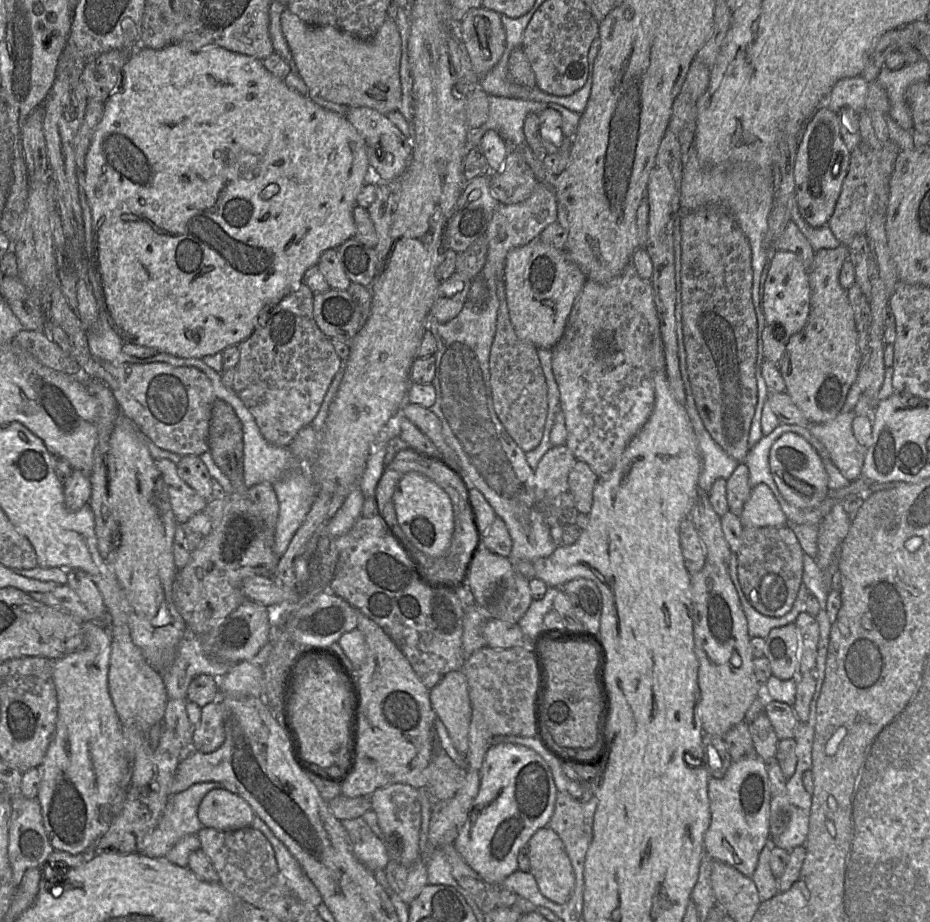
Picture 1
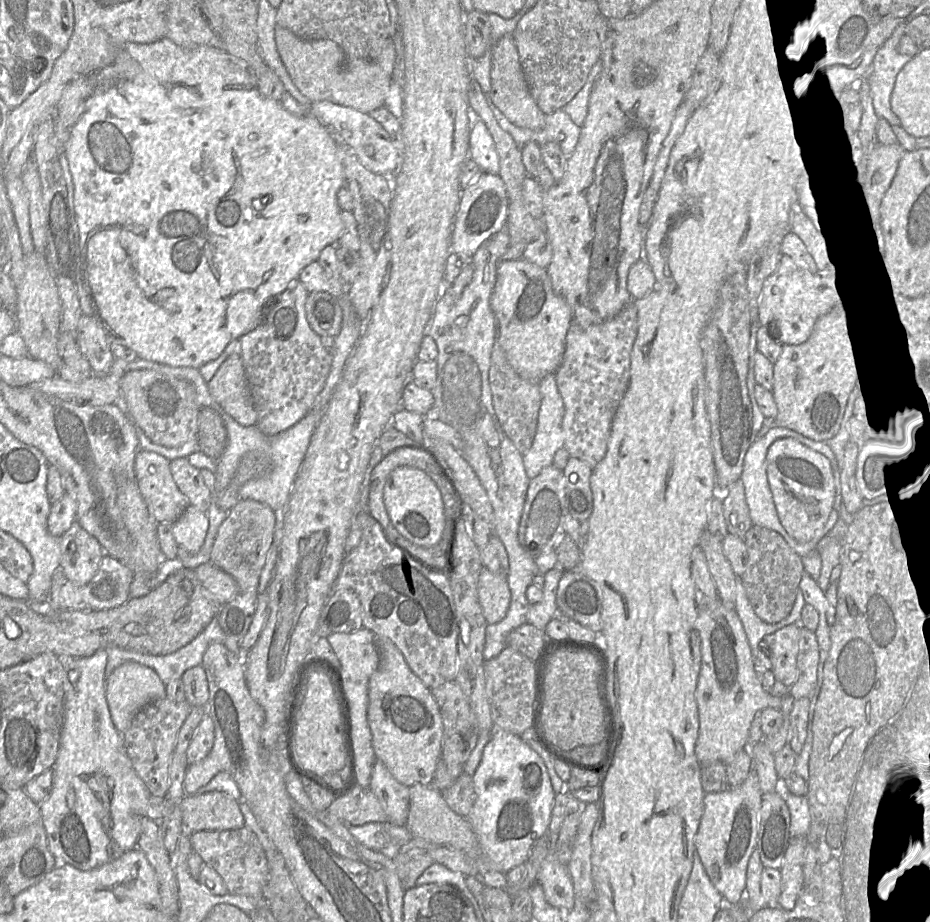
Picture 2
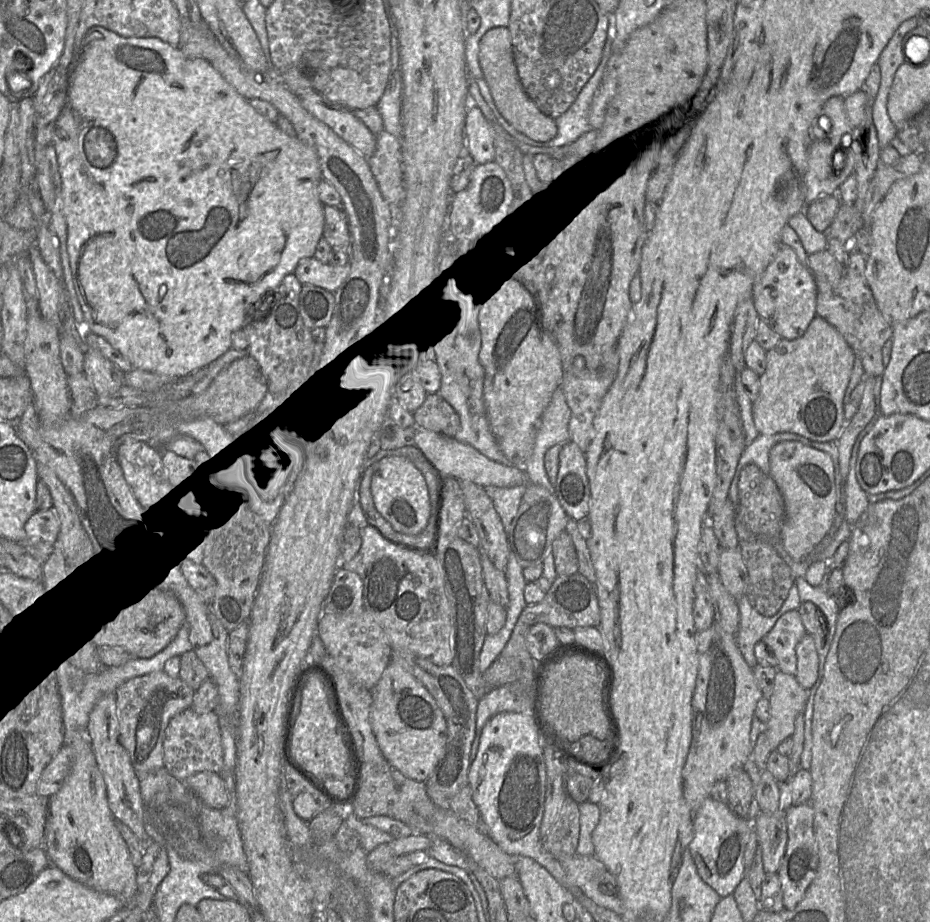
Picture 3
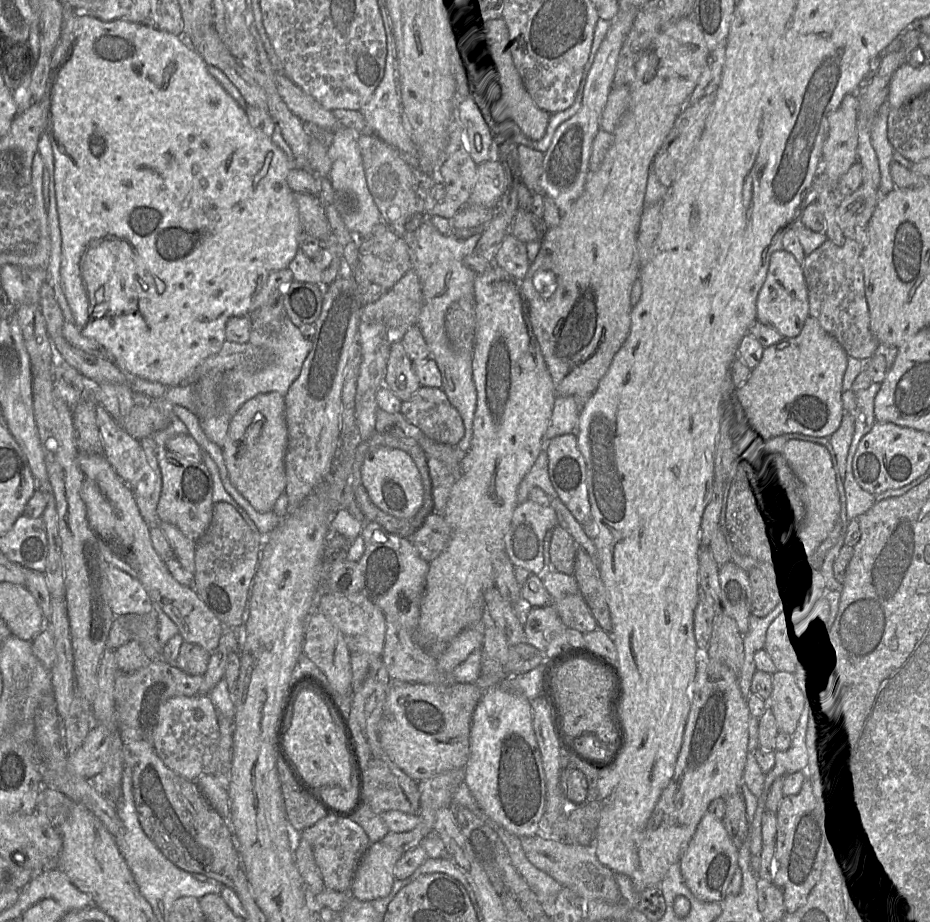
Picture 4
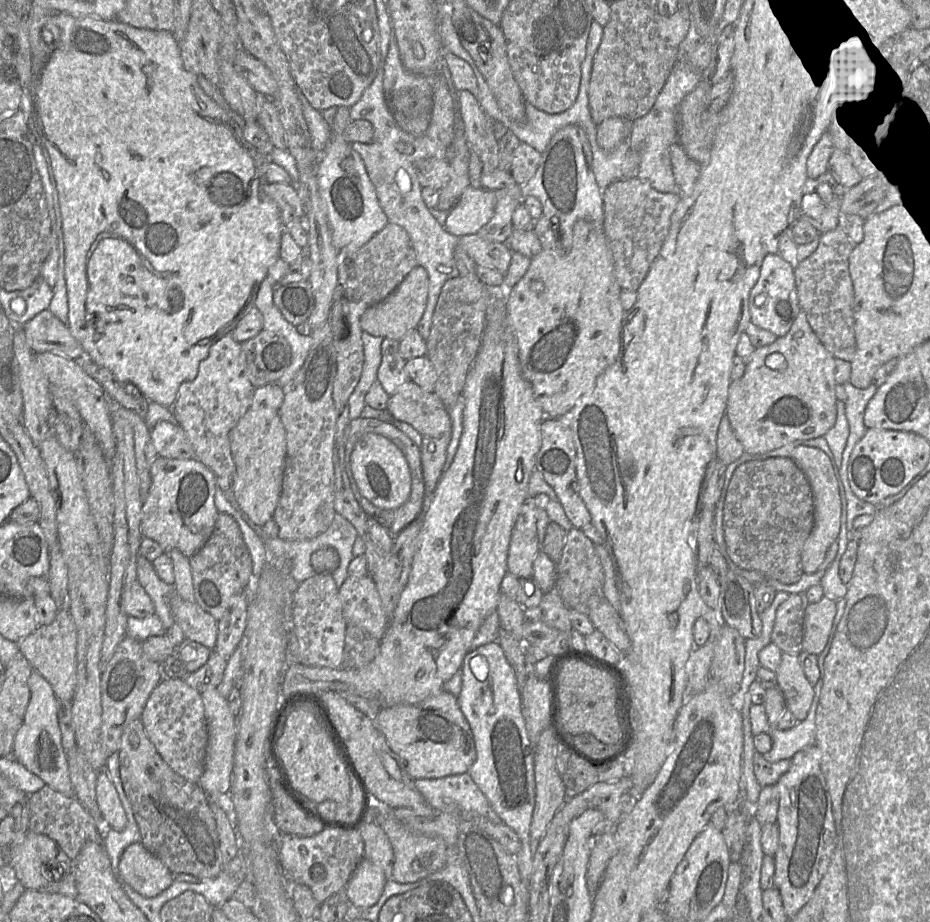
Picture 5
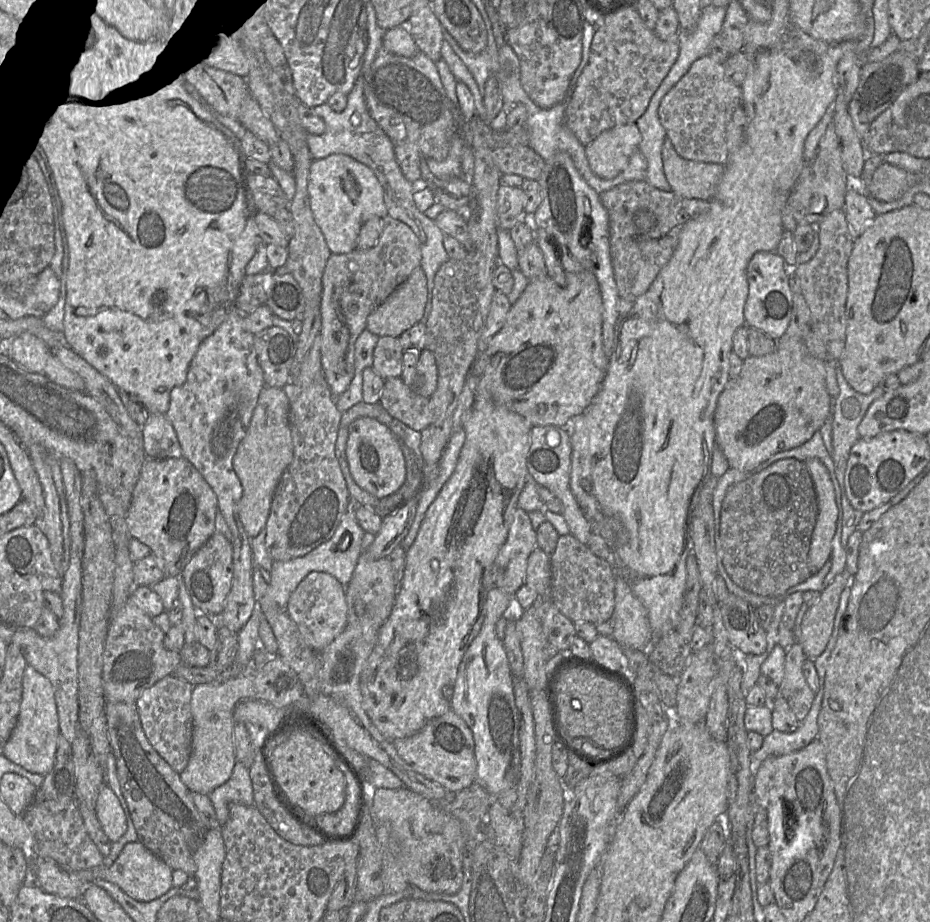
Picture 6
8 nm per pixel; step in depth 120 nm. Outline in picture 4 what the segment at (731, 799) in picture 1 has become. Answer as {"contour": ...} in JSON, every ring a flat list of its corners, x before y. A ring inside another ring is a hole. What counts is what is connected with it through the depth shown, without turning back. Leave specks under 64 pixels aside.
{"contour":[[707,812,701,819,680,860,682,877,692,894,703,902,722,902,739,868,739,848,734,845,722,819]]}

